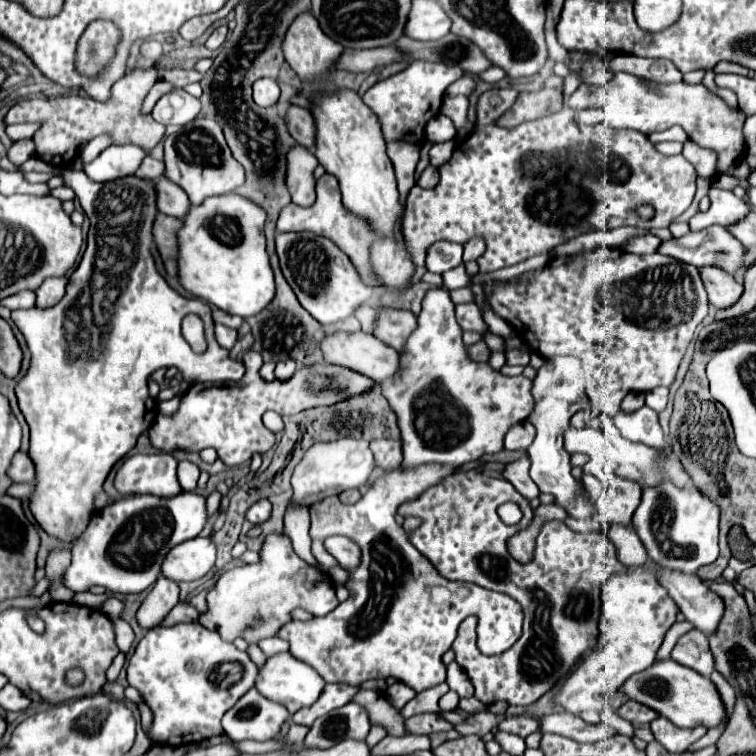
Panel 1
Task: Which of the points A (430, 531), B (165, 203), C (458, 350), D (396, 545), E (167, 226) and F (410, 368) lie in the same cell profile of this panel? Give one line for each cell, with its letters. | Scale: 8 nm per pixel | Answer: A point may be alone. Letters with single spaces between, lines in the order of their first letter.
A
B
C F
D
E

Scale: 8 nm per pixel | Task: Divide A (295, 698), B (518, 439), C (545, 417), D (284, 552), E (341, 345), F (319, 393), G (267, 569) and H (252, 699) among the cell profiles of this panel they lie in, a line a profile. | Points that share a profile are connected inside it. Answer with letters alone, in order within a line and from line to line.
A
B
C
D G
E
F
H

